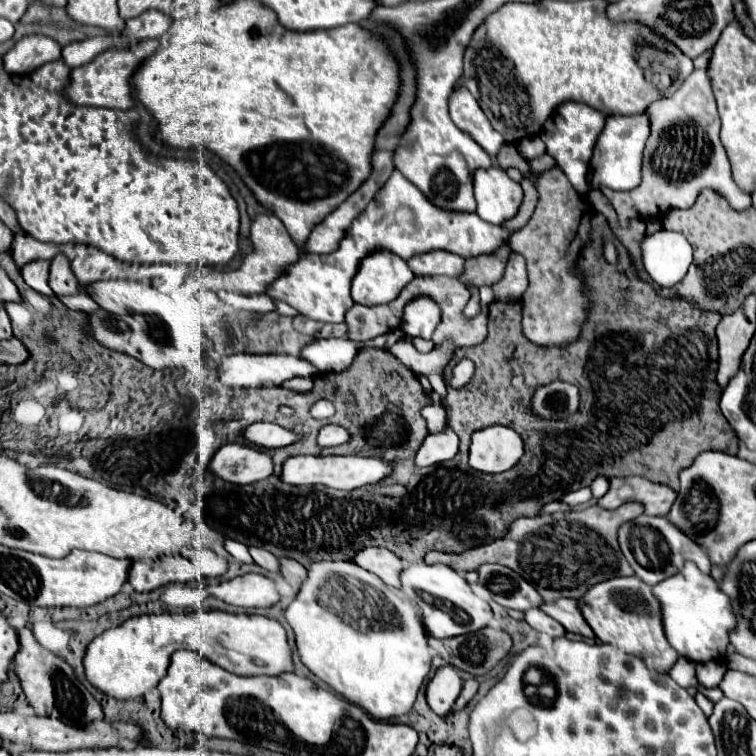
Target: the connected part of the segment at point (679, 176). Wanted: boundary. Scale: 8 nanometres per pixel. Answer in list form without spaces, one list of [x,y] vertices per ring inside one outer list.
[[[693,70],[693,74],[683,82],[683,86],[673,96],[653,102],[647,108],[647,112],[651,116],[651,136],[649,136],[645,152],[643,152],[643,180],[641,180],[641,184],[629,192],[615,192],[611,188],[601,188],[601,192],[609,198],[609,202],[617,210],[621,226],[627,226],[629,218],[663,220],[669,210],[673,210],[673,208],[685,210],[691,204],[695,204],[699,190],[705,190],[705,188],[719,190],[731,202],[731,206],[735,210],[745,210],[747,206],[751,206],[751,194],[743,192],[735,184],[733,174],[731,174],[731,162],[727,162],[727,152],[719,140],[721,122],[719,122],[715,98],[711,92],[711,80],[709,80],[705,70]]]

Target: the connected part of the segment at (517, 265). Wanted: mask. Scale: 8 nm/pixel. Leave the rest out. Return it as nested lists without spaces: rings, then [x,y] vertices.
[[[513,254],[507,262],[507,270],[502,279],[492,286],[495,301],[519,300],[523,290],[527,290],[527,270],[523,256]]]

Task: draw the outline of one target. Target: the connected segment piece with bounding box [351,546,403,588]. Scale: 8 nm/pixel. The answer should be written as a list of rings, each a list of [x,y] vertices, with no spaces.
[[[375,546],[363,548],[351,558],[351,562],[379,576],[387,586],[399,588],[399,570],[403,570],[403,562],[395,554],[391,554],[391,550],[383,550]]]

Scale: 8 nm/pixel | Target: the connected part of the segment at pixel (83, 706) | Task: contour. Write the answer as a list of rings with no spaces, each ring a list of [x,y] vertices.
[[[19,628],[17,638],[19,638],[21,646],[13,658],[13,664],[15,664],[13,670],[21,682],[21,688],[23,688],[23,694],[27,696],[27,702],[33,706],[37,716],[59,718],[63,722],[71,722],[71,726],[87,726],[87,722],[93,722],[95,718],[103,718],[99,702],[77,680],[73,668],[63,658],[59,658],[51,650],[43,648],[35,640],[35,636],[29,628]]]

